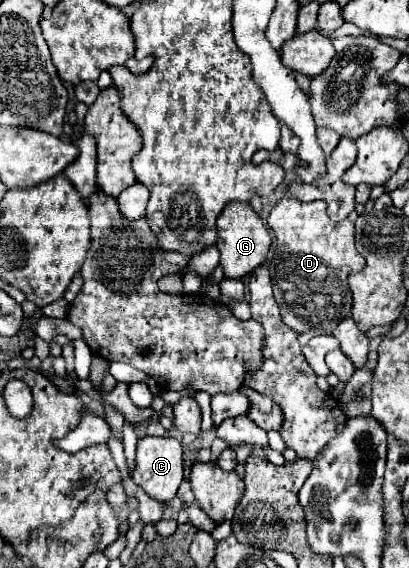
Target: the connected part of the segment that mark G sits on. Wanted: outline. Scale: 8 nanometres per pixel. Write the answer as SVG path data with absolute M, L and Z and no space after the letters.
M236 201L230 203L230 207L224 207L224 211L220 213L216 225L218 225L216 247L220 251L220 267L226 279L244 279L266 261L272 237L262 217L254 213L250 203L236 203Z

